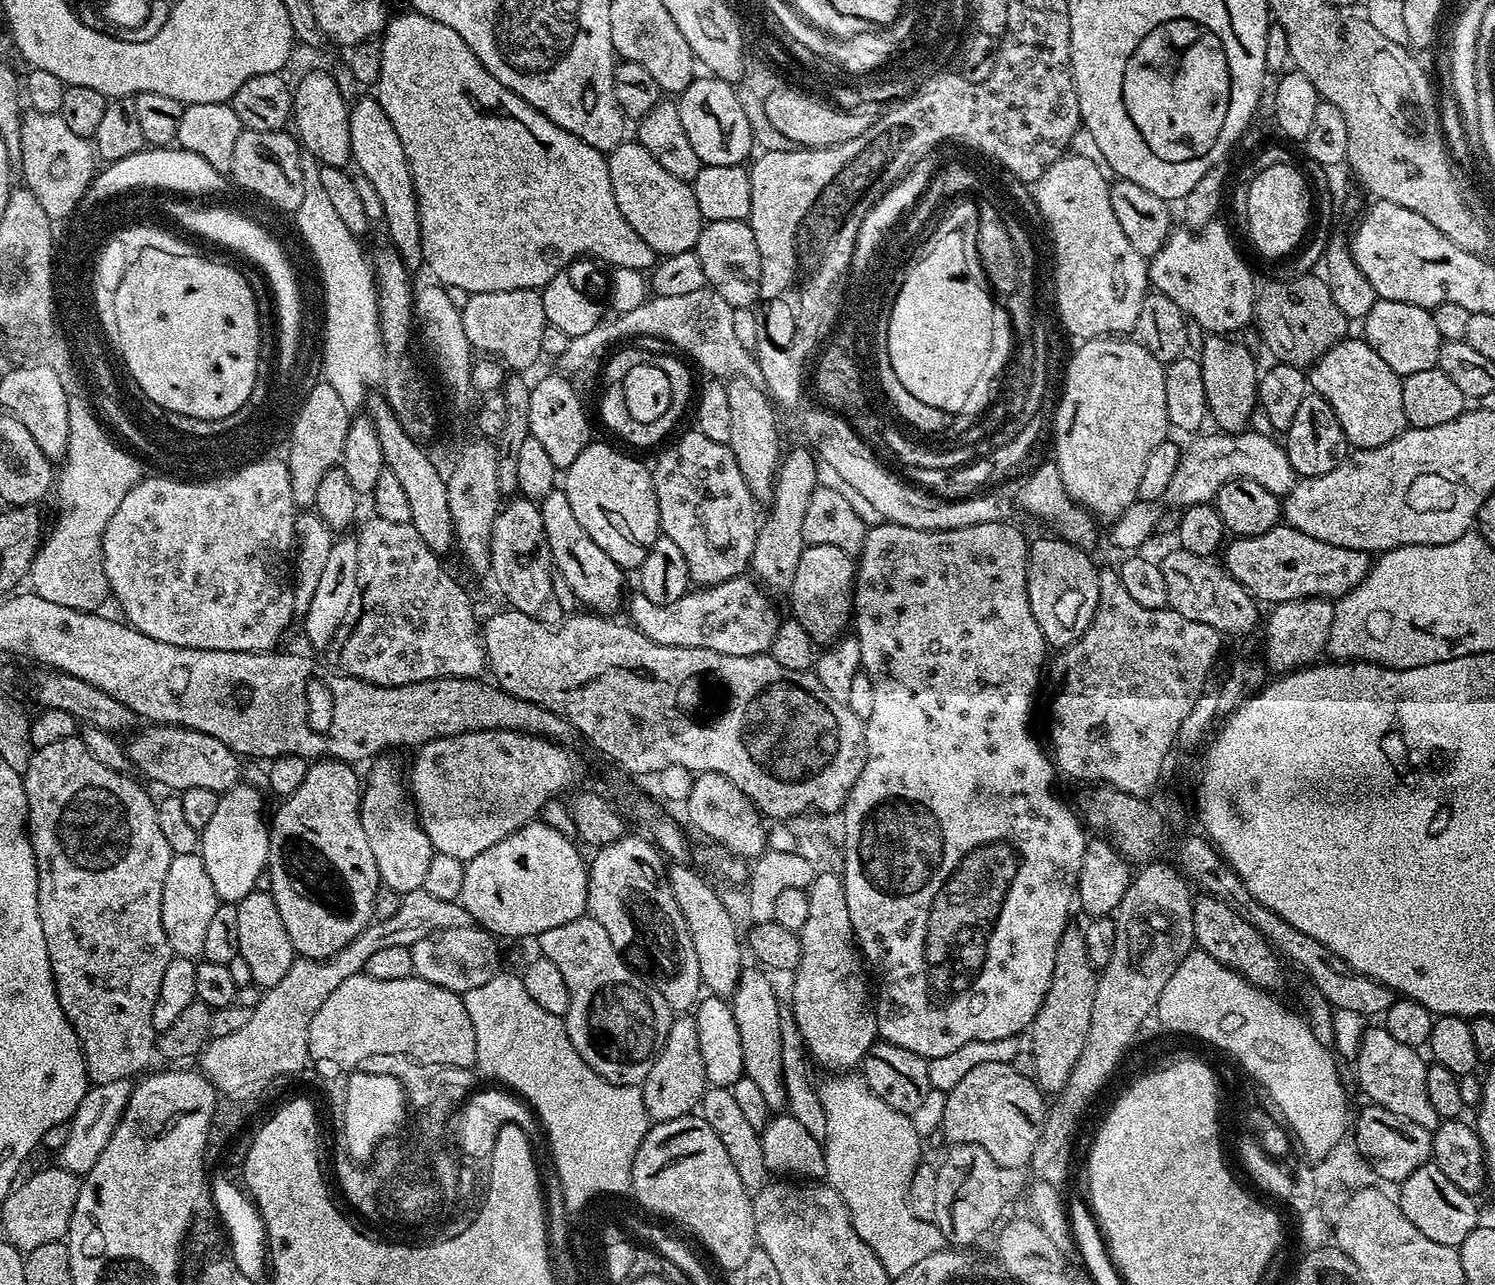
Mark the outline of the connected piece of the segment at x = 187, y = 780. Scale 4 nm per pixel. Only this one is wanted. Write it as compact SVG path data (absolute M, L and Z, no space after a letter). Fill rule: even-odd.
M172 724L148 726L132 741L126 744L131 767L141 777L149 776L156 784L165 784L168 790L185 788L201 788L214 790L221 794L236 787L240 776L241 757L230 751L218 738L210 738L210 734L202 734L189 728L175 728Z

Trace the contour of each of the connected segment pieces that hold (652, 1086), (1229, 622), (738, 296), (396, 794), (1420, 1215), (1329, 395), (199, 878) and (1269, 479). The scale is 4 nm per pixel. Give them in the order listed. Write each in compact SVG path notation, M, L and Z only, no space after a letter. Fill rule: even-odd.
M677 1015L670 1026L670 1034L666 1034L664 1049L656 1056L654 1066L650 1066L650 1074L646 1074L640 1088L649 1121L673 1120L689 1115L704 1097L705 1087L702 1050L698 1050L698 1026L691 1015Z
M1179 546L1173 548L1173 552L1166 553L1158 560L1163 581L1166 582L1167 607L1182 614L1182 618L1202 622L1202 626L1210 626L1225 637L1244 636L1254 631L1256 623L1262 620L1258 601L1232 577L1224 564L1215 564L1215 559L1199 556Z
M736 219L707 221L701 227L694 251L706 273L708 284L733 309L753 307L759 301L761 255L758 254L751 223Z
M380 754L371 761L372 769L368 772L368 780L366 776L360 798L360 817L374 862L378 862L381 885L403 894L424 887L434 849L430 838L426 838L426 830L422 830L416 805L410 799L405 773L404 776L400 773L399 766L389 756Z
M1426 1163L1414 1170L1414 1174L1402 1181L1399 1188L1398 1203L1402 1214L1406 1214L1406 1218L1410 1218L1426 1238L1434 1238L1434 1242L1442 1242L1442 1246L1456 1248L1478 1227L1476 1204L1472 1201L1475 1199L1458 1190L1458 1186L1454 1186L1454 1182L1450 1182L1450 1178L1446 1178L1434 1163Z
M1345 338L1334 345L1328 353L1322 354L1320 360L1310 368L1307 377L1311 391L1330 402L1349 445L1359 450L1382 446L1383 443L1390 442L1395 436L1405 431L1409 423L1406 410L1402 410L1402 378L1394 370L1390 370L1390 366L1386 366L1382 358L1378 358L1378 354L1369 346L1367 340L1352 339Z
M199 854L173 855L170 870L166 870L166 886L162 890L162 930L166 930L166 938L175 955L189 958L201 955L206 925L214 915L217 903L214 882L210 882L210 874L206 874L204 860Z
M1212 430L1210 434L1200 434L1193 437L1193 440L1180 453L1177 470L1174 470L1174 475L1167 483L1166 492L1163 495L1163 501L1166 501L1172 506L1187 506L1209 504L1211 503L1223 485L1232 480L1250 480L1258 482L1260 486L1265 486L1266 490L1270 490L1277 498L1287 496L1290 489L1297 482L1297 474L1293 470L1293 466L1289 461L1287 449L1280 443L1277 444L1277 439L1271 436L1258 434L1251 430L1245 430L1238 433L1228 433L1219 430Z

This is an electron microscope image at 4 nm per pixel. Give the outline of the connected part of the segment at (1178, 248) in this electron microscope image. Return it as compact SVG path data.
M1211 222L1199 230L1189 230L1187 227L1177 227L1158 250L1156 256L1151 257L1148 265L1148 279L1151 287L1157 292L1166 294L1184 311L1193 325L1196 324L1208 334L1236 334L1239 328L1253 323L1256 315L1256 299L1258 284L1252 281L1252 272L1246 261L1240 257L1228 228L1219 222Z

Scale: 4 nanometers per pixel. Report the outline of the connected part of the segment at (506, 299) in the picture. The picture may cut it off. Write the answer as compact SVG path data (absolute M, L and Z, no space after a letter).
M535 289L471 293L461 312L466 338L475 351L496 357L516 372L526 371L537 360L548 327L542 300Z

